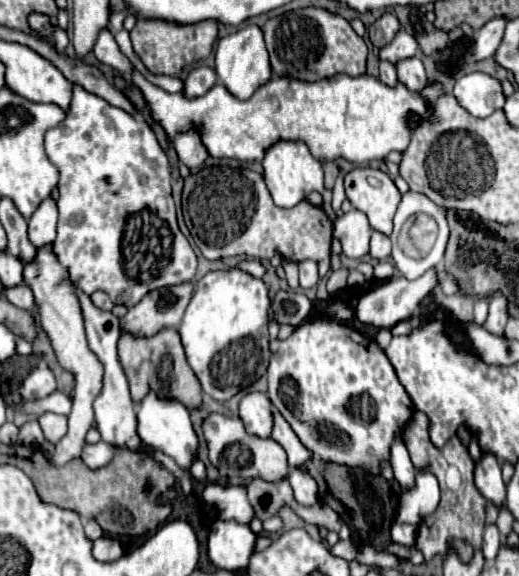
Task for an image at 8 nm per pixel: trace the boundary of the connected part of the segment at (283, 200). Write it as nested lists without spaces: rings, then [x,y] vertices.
[[[279,140],[275,144],[271,144],[265,150],[265,156],[261,160],[263,164],[263,176],[265,176],[265,184],[271,192],[271,198],[277,206],[281,208],[293,208],[297,202],[301,202],[309,192],[317,190],[323,197],[323,210],[335,221],[335,211],[331,207],[332,192],[324,187],[324,172],[321,168],[321,160],[317,160],[305,142],[295,142],[295,140]]]

